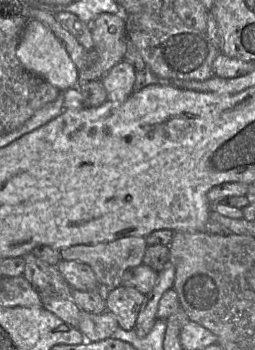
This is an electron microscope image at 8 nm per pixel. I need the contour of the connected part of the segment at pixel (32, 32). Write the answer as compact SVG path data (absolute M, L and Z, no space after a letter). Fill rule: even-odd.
M36 19L27 22L16 49L16 56L26 70L41 76L62 92L78 85L80 71L66 48L47 26Z

